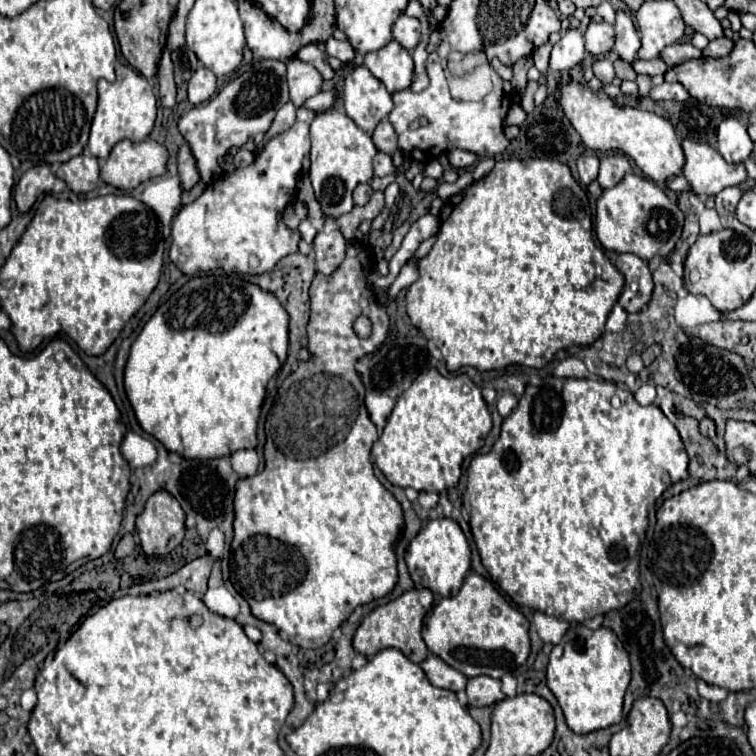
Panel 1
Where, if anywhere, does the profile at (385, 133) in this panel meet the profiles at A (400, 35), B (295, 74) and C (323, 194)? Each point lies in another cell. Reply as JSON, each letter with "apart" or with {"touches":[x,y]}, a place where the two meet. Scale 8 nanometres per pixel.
{"A":"apart","B":"apart","C":{"touches":[373,143]}}

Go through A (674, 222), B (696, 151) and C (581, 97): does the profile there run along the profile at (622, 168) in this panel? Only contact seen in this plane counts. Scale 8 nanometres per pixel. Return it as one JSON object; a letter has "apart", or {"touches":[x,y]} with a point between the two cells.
{"A":{"touches":[620,181]},"B":"apart","C":{"touches":[620,153]}}

